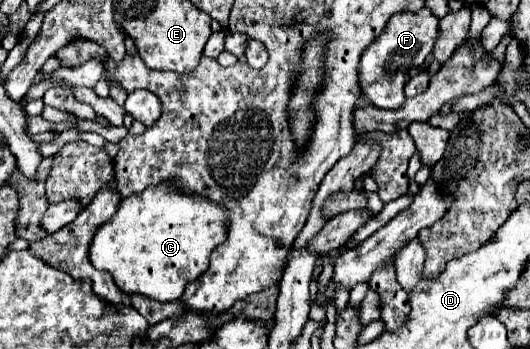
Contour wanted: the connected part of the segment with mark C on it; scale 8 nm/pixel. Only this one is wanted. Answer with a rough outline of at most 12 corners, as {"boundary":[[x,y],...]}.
{"boundary":[[164,180],[122,200],[90,262],[178,300],[228,210]]}

